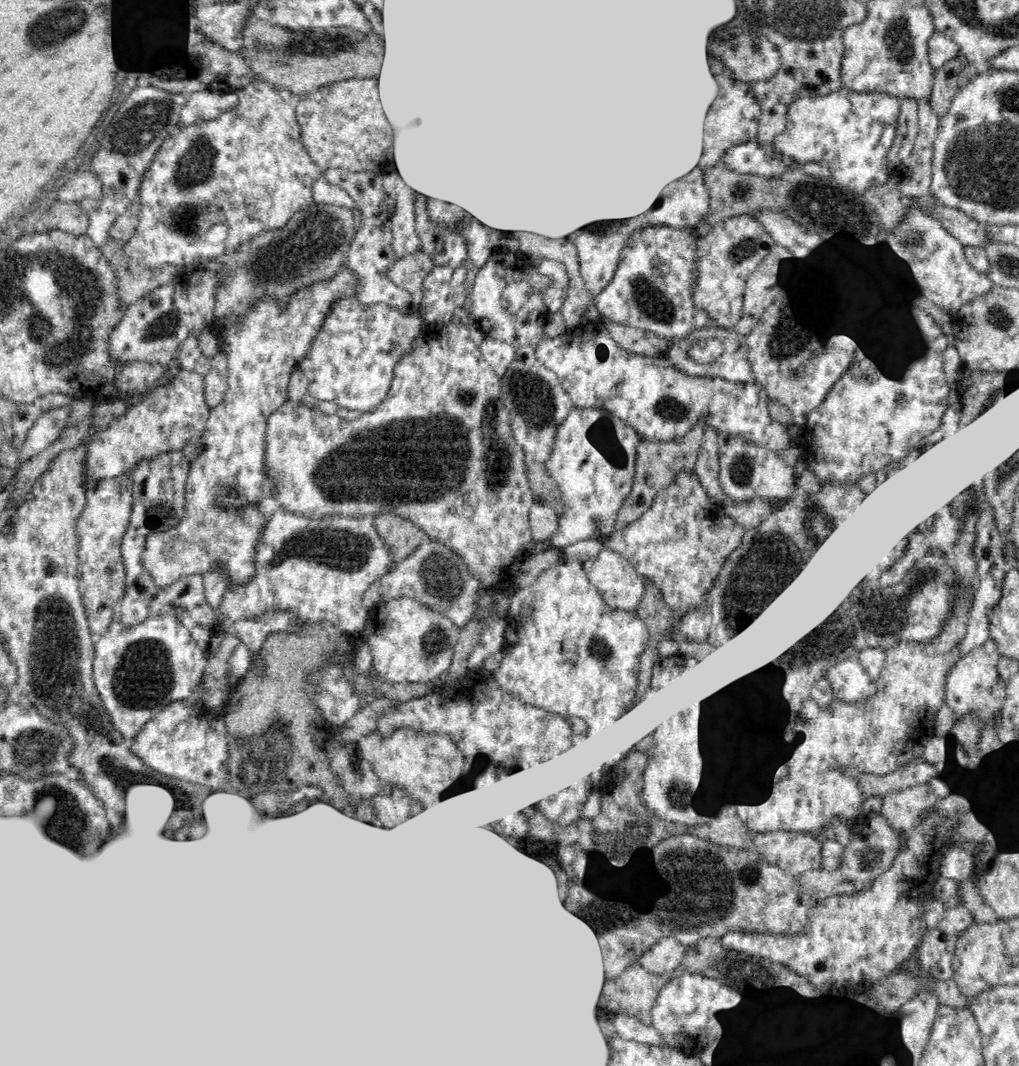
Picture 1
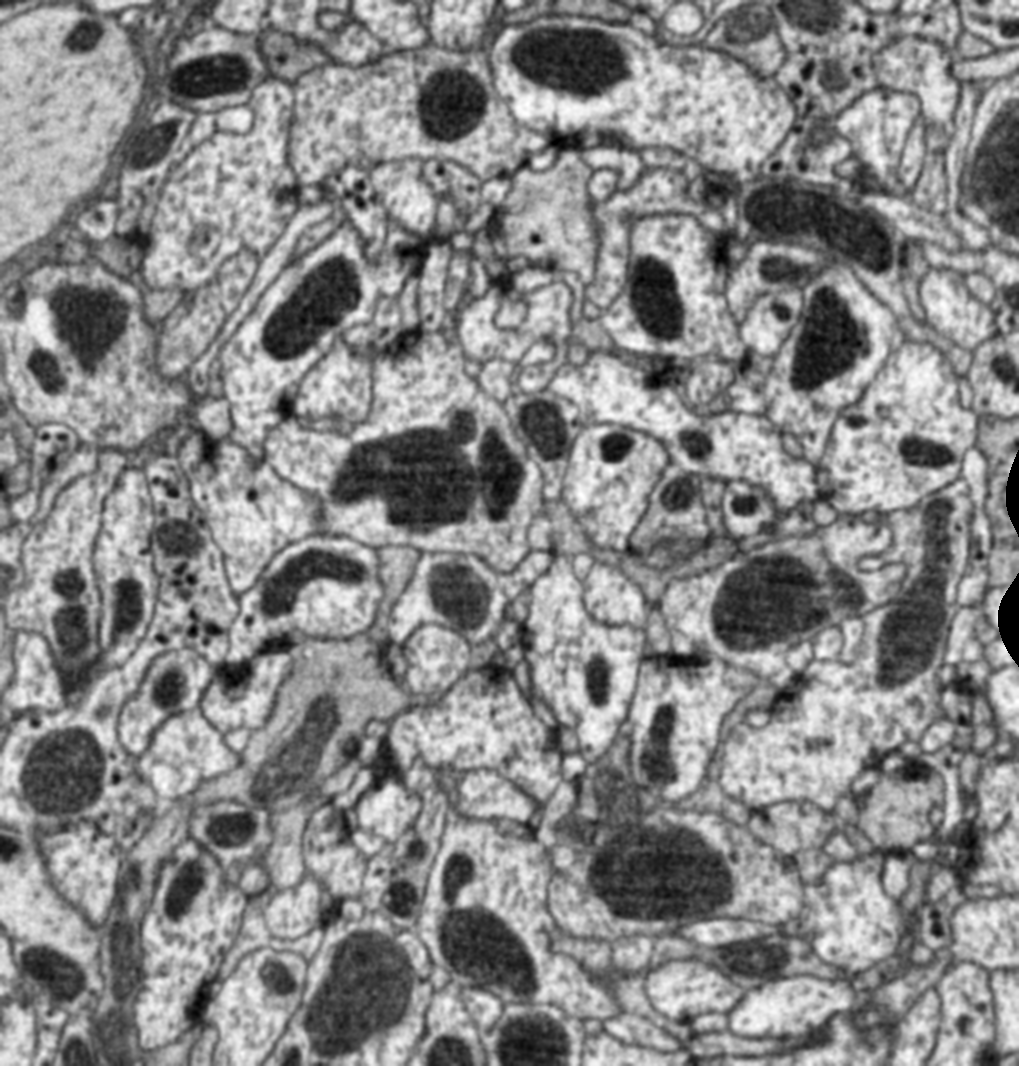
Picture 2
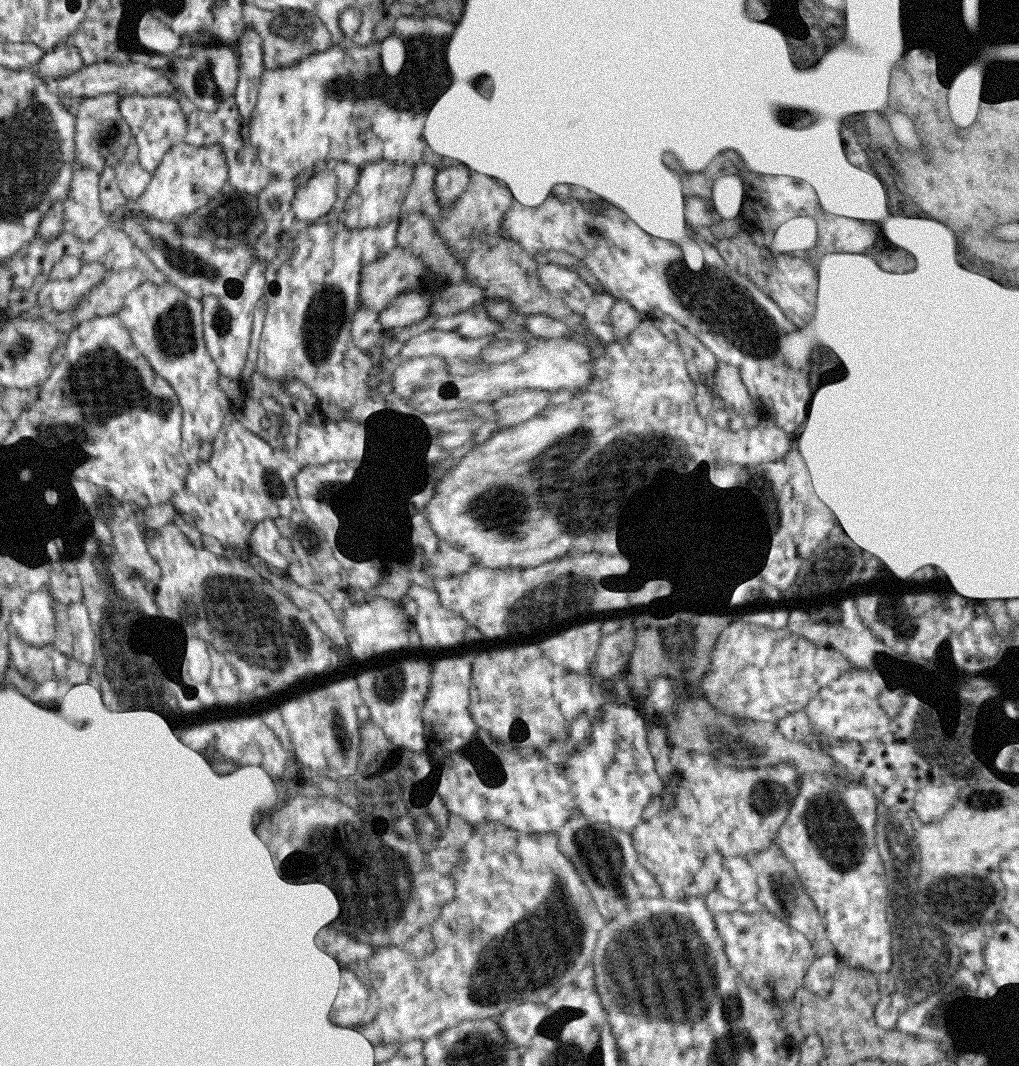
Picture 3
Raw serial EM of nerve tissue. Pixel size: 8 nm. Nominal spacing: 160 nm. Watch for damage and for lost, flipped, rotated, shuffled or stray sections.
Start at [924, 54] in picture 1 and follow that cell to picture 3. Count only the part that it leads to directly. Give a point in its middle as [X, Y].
[103, 136]

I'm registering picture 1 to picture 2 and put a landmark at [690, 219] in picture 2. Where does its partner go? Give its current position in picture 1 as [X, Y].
[672, 201]

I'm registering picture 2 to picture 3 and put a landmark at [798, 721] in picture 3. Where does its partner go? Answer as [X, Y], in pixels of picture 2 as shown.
[218, 747]

